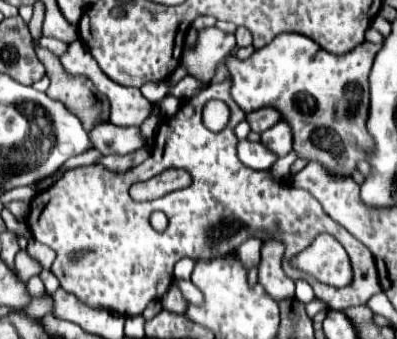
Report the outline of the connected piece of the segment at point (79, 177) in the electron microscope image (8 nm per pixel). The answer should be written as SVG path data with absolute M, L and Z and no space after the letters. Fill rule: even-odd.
M225 80L221 84L209 84L197 96L185 100L183 106L179 106L177 114L173 114L161 122L157 136L155 136L155 146L151 150L151 156L143 164L139 164L137 168L129 170L127 174L109 172L101 164L79 166L79 168L67 170L51 188L47 188L47 192L43 190L33 198L27 226L31 230L31 236L37 242L55 250L57 258L51 266L51 272L61 282L61 288L75 294L83 304L87 304L95 310L113 310L121 316L137 316L147 308L149 302L161 300L165 296L167 288L173 282L173 266L177 260L181 260L181 258L193 258L193 260L223 258L225 254L235 254L237 248L241 246L241 242L247 240L249 236L253 236L253 238L259 238L261 242L267 242L267 240L283 242L283 246L285 246L285 254L283 254L285 274L291 280L309 282L311 288L315 290L315 296L319 300L323 300L331 310L345 310L351 306L365 304L373 294L381 292L373 254L357 238L353 238L353 234L349 234L339 222L333 222L333 218L329 218L325 214L325 210L317 202L317 198L313 198L307 190L279 182L269 170L259 172L259 170L247 168L245 164L239 162L239 158L237 158L237 136L233 130L241 120L245 120L245 112L233 102L229 88L231 88L231 80ZM213 98L223 100L231 108L231 120L229 120L227 128L223 132L217 132L217 134L207 130L201 122L201 110L207 104L207 100L213 100ZM171 166L183 168L191 174L193 182L189 188L175 190L175 192L171 192L163 198L151 200L151 202L133 202L129 198L127 190L133 182L149 180L149 178L157 176L159 172L163 172ZM155 210L165 212L165 216L169 220L169 226L165 228L165 232L157 232L149 222L149 218ZM321 232L329 232L331 236L341 240L343 248L351 256L351 266L355 272L351 286L333 288L327 284L319 284L319 282L315 282L315 278L311 278L299 270L293 270L289 266L289 256L295 256L297 252L307 248L313 242L313 238ZM77 250L87 250L87 254L81 260L71 260L71 254Z

